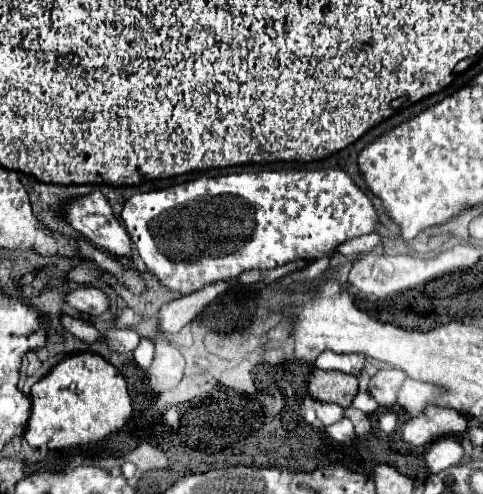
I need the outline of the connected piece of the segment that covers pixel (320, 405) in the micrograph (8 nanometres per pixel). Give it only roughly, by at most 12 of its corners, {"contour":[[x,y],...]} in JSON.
{"contour":[[315,400],[313,408],[323,426],[343,418],[337,404]]}

